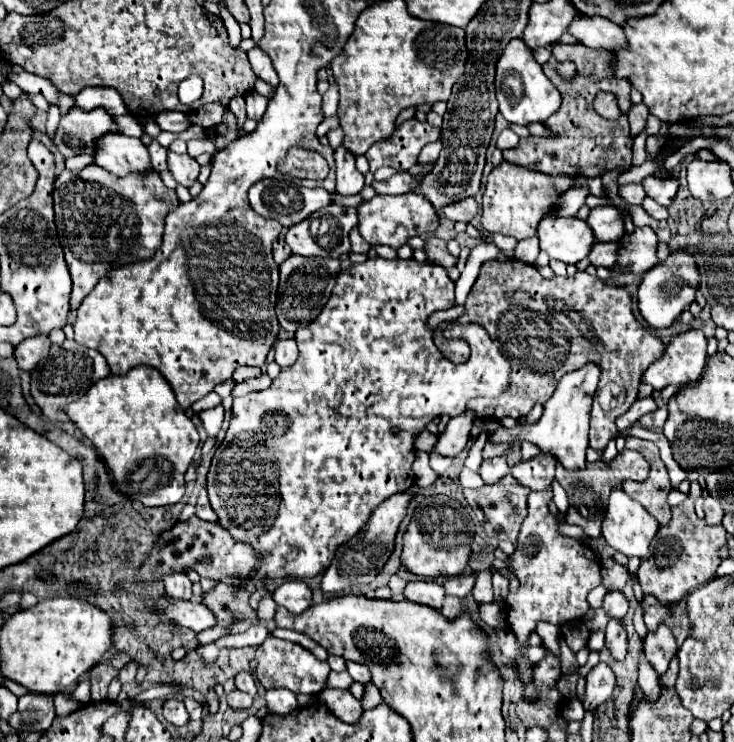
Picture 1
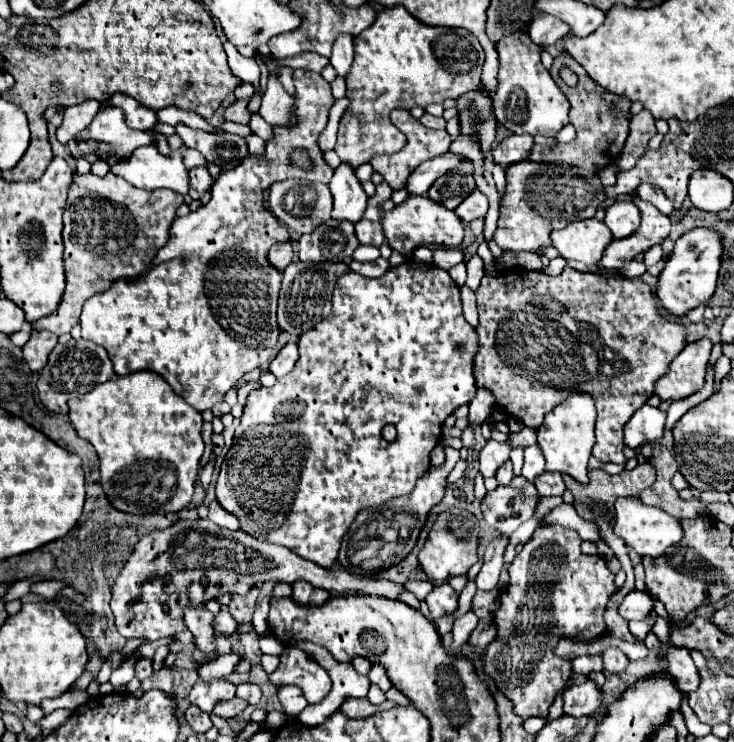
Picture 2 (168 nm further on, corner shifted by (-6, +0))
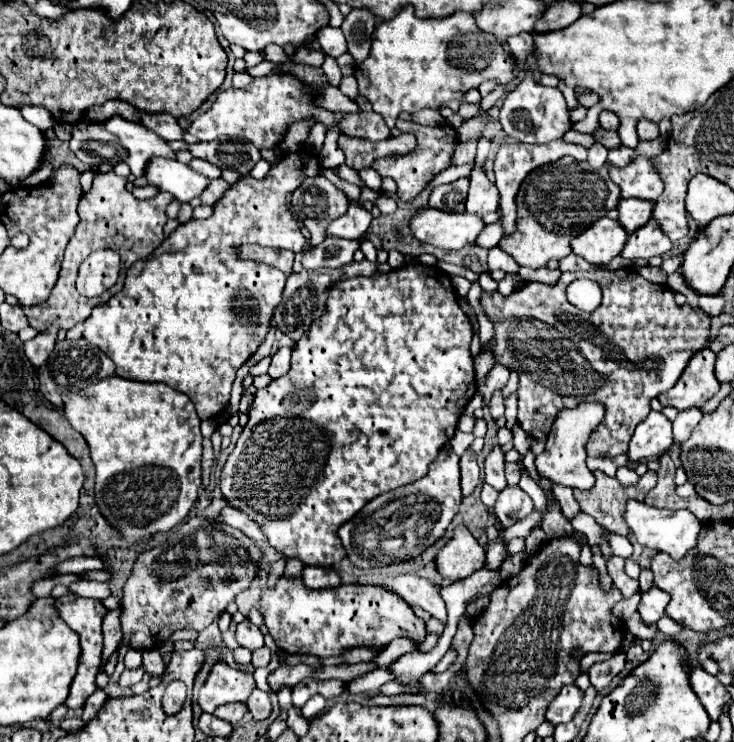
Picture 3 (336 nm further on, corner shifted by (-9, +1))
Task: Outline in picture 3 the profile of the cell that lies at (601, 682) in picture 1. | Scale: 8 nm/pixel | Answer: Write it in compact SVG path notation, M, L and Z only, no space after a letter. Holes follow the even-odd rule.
M574 684L570 686L564 686L560 690L560 694L552 700L552 704L548 706L548 712L546 712L546 720L552 724L552 726L558 726L562 722L568 722L572 720L572 716L578 712L582 704L582 690L576 688Z

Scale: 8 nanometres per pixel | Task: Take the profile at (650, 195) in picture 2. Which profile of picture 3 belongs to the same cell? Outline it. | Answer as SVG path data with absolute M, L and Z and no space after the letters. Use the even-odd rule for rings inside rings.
M638 156L626 168L612 168L610 178L620 186L620 198L644 198L654 202L664 188L654 164L644 156Z

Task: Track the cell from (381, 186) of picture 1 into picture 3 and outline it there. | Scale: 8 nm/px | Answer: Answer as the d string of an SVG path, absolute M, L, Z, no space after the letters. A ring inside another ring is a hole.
M474 136L474 138L470 138L468 142L458 144L458 148L456 148L456 152L454 152L452 164L454 164L454 166L460 166L460 164L466 164L466 162L472 162L472 160L476 158L476 142L478 142L478 138Z

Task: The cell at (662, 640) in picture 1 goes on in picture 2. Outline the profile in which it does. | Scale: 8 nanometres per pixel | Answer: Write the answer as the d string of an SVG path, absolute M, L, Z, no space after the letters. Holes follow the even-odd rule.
M665 643L667 647L667 661L669 661L669 673L673 675L677 687L683 693L695 691L699 685L699 675L697 667L685 647L675 647L671 643Z

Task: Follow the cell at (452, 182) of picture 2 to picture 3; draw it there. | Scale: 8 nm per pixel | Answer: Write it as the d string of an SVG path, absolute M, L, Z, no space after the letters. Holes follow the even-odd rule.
M460 178L452 184L438 186L432 190L430 206L442 212L466 212L466 194L468 194L468 178Z

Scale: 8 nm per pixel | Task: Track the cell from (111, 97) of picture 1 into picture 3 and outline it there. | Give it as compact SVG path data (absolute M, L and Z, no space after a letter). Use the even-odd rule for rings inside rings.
M142 112L142 126L146 126L152 132L156 132L166 142L184 138L184 130L180 128L178 120L174 116L170 116L170 114L148 114L148 112Z

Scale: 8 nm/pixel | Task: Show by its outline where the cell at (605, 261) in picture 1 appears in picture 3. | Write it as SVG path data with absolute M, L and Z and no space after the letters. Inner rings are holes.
M650 220L646 226L638 228L628 236L628 242L624 250L620 252L622 258L626 260L636 260L636 258L652 258L652 256L662 256L672 248L672 242L664 232L658 228L654 220Z

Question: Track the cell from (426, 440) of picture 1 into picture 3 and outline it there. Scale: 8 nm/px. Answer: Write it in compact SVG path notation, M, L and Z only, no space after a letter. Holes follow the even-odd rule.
M442 450L440 456L430 464L430 470L424 478L370 500L352 520L344 522L338 528L338 536L348 552L350 562L358 568L404 562L420 556L426 548L436 544L444 536L462 502L458 462L460 458L452 450ZM386 508L402 512L398 518L386 518L386 514L382 512ZM388 520L392 522L388 524Z

